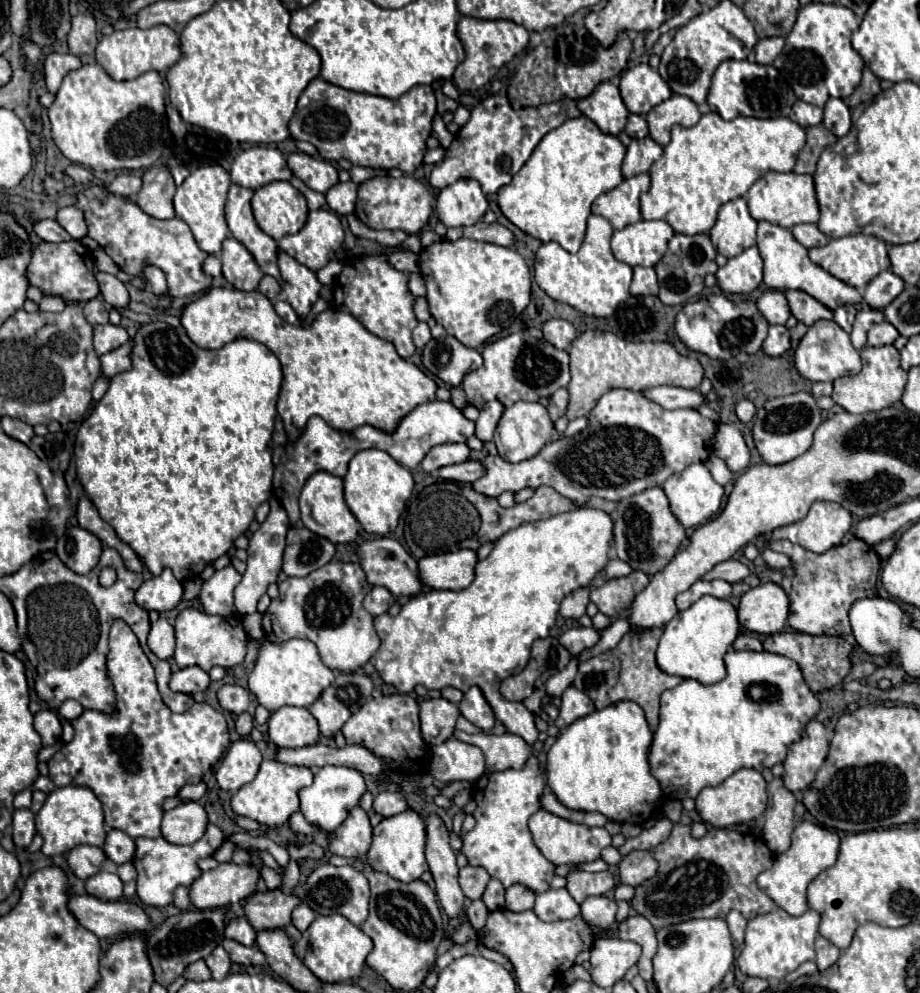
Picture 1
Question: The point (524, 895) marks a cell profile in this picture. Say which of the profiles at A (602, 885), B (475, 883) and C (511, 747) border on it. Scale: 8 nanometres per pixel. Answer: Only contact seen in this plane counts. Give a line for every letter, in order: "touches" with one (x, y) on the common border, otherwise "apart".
A: apart
B: apart
C: apart

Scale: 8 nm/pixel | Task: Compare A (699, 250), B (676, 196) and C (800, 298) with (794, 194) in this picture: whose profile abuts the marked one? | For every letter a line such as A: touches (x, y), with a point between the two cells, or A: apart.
A: apart
B: touches (763, 176)
C: apart

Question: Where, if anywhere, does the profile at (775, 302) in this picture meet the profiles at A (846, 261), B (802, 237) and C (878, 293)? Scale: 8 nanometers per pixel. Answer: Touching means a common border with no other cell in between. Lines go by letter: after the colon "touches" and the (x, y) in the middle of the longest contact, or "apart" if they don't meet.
A: apart
B: apart
C: apart

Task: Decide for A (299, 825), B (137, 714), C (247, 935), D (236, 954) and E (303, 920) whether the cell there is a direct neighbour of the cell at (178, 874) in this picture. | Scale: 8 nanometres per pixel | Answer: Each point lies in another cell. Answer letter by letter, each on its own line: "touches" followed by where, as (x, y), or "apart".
A: apart
B: touches (147, 837)
C: apart
D: apart
E: apart

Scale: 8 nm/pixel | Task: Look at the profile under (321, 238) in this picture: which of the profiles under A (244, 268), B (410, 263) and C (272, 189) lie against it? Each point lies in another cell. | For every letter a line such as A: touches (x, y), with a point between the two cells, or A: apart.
A: apart
B: apart
C: touches (297, 231)

